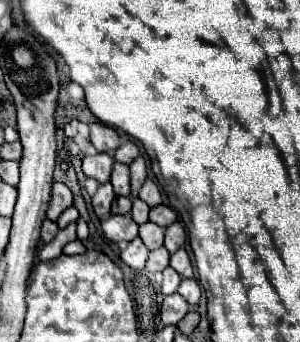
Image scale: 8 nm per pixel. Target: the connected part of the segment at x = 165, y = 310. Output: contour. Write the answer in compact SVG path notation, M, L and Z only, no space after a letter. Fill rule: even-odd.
M169 294L163 298L161 304L161 322L165 326L177 324L187 312L189 312L189 304L185 304L185 298L179 294Z

